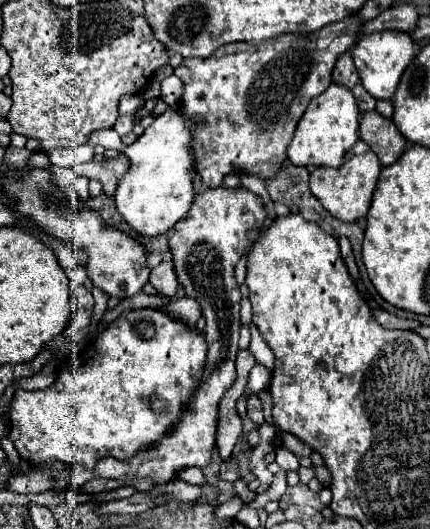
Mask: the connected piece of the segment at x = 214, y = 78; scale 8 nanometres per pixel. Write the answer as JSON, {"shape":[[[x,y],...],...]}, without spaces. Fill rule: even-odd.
{"shape":[[[346,17],[346,21],[338,21],[338,23],[334,23],[334,25],[326,25],[326,29],[320,29],[318,33],[308,33],[308,35],[292,35],[292,33],[290,33],[290,37],[278,37],[278,39],[274,39],[274,41],[262,41],[262,43],[256,43],[256,45],[252,45],[252,43],[230,43],[230,45],[222,45],[216,53],[212,53],[212,55],[206,57],[206,59],[200,59],[200,57],[184,59],[184,61],[178,65],[178,69],[174,69],[174,75],[178,75],[178,77],[182,79],[182,83],[184,83],[184,93],[182,93],[182,101],[180,101],[180,105],[182,105],[182,115],[188,117],[188,119],[194,119],[194,131],[192,131],[192,143],[190,143],[190,149],[192,149],[192,153],[194,153],[194,157],[196,157],[196,169],[200,171],[200,175],[202,175],[202,171],[204,171],[204,185],[206,185],[206,187],[220,187],[220,185],[224,183],[224,177],[230,175],[230,173],[254,175],[254,177],[258,177],[258,179],[272,179],[272,177],[278,175],[278,171],[282,169],[282,165],[284,165],[284,161],[286,161],[286,149],[288,149],[288,145],[290,145],[290,141],[292,141],[292,137],[294,137],[294,131],[296,131],[298,119],[304,115],[304,111],[306,111],[310,99],[312,99],[312,97],[318,97],[320,93],[324,93],[324,91],[328,89],[328,85],[332,83],[332,81],[330,81],[330,73],[332,73],[332,69],[334,69],[334,63],[336,63],[336,59],[338,59],[344,51],[350,49],[350,45],[354,45],[354,33],[358,33],[358,25],[360,25],[360,21],[358,21],[356,17]]]}

